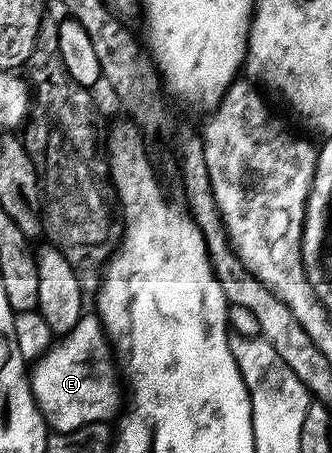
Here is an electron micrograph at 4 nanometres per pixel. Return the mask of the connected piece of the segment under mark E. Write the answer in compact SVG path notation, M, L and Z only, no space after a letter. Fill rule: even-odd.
M85 312L74 331L63 334L40 356L40 360L31 366L30 380L36 405L55 432L69 433L87 425L108 423L113 420L112 416L115 418L121 412L118 362L104 333L104 324L95 312Z

